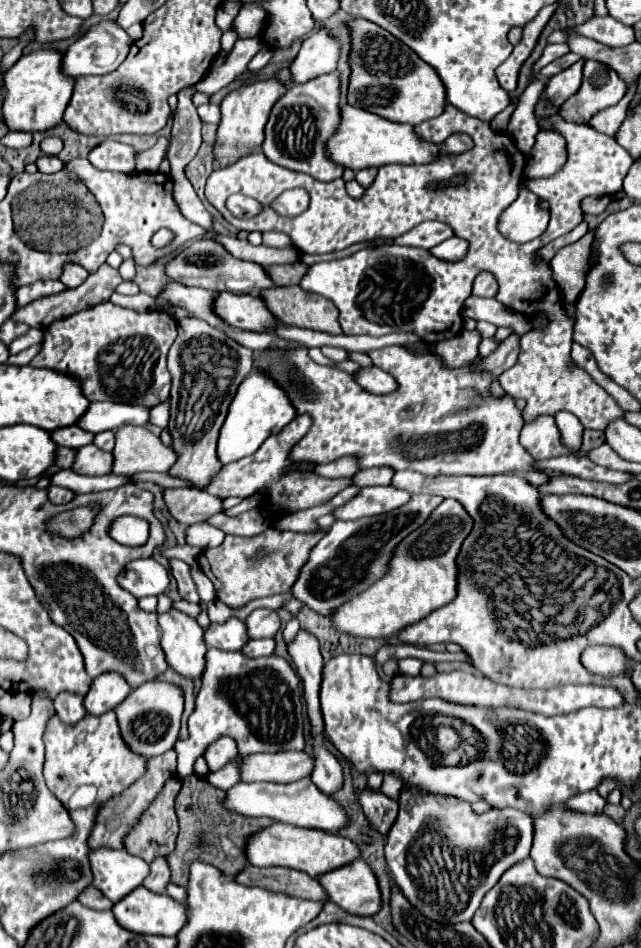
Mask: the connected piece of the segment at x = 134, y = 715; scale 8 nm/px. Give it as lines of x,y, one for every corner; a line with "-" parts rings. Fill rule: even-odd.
151,680
131,690
131,694
117,704
115,708
121,736
131,746
133,752
153,758
161,752
167,752
177,742
179,722
183,714
183,690
177,684
169,684
163,680

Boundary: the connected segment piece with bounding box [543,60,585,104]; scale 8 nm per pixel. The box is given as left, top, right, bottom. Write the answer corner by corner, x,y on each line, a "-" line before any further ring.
579,60
579,62
575,62
573,66
569,66
567,70
551,76
551,78
545,82
543,96
545,96
551,104
563,104
571,94
577,92
579,84
581,84
583,64
585,64
585,60

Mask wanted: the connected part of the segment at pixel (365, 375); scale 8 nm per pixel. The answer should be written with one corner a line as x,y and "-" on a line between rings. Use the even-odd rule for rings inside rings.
377,366
361,368
361,372
355,374
355,380
363,388
367,388
369,392
373,392
373,394
389,394
389,392
397,390
397,382
393,380
393,376
387,374
387,372
383,372

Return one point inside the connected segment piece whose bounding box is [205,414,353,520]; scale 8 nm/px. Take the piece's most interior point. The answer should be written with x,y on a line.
266,472

